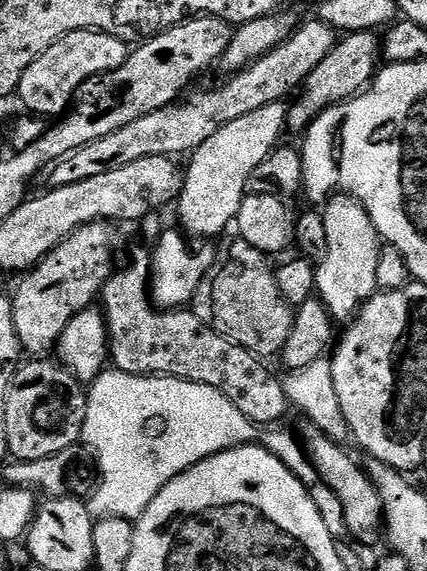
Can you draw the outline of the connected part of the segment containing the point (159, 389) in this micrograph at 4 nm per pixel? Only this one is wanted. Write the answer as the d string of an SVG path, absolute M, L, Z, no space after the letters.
M115 368L105 369L95 382L87 387L88 407L84 425L83 445L94 455L94 465L98 471L98 481L90 495L90 509L97 519L126 518L135 520L146 512L150 500L170 481L186 472L192 466L204 462L210 456L230 450L234 446L263 444L271 454L294 474L303 486L317 485L316 469L301 445L288 430L266 428L251 422L222 392L206 384L194 384L181 378L145 376L143 374L123 374Z

